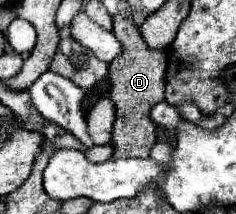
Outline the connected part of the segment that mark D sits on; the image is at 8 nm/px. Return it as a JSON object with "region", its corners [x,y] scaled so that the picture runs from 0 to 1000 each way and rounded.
{"region":[[[521,75],[479,84],[479,159],[513,196],[513,252],[462,299],[470,467],[496,505],[496,561],[479,589],[479,738],[614,738],[665,654],[657,579],[631,551],[648,486],[691,467],[708,243],[648,234],[589,159],[589,121]]]}

